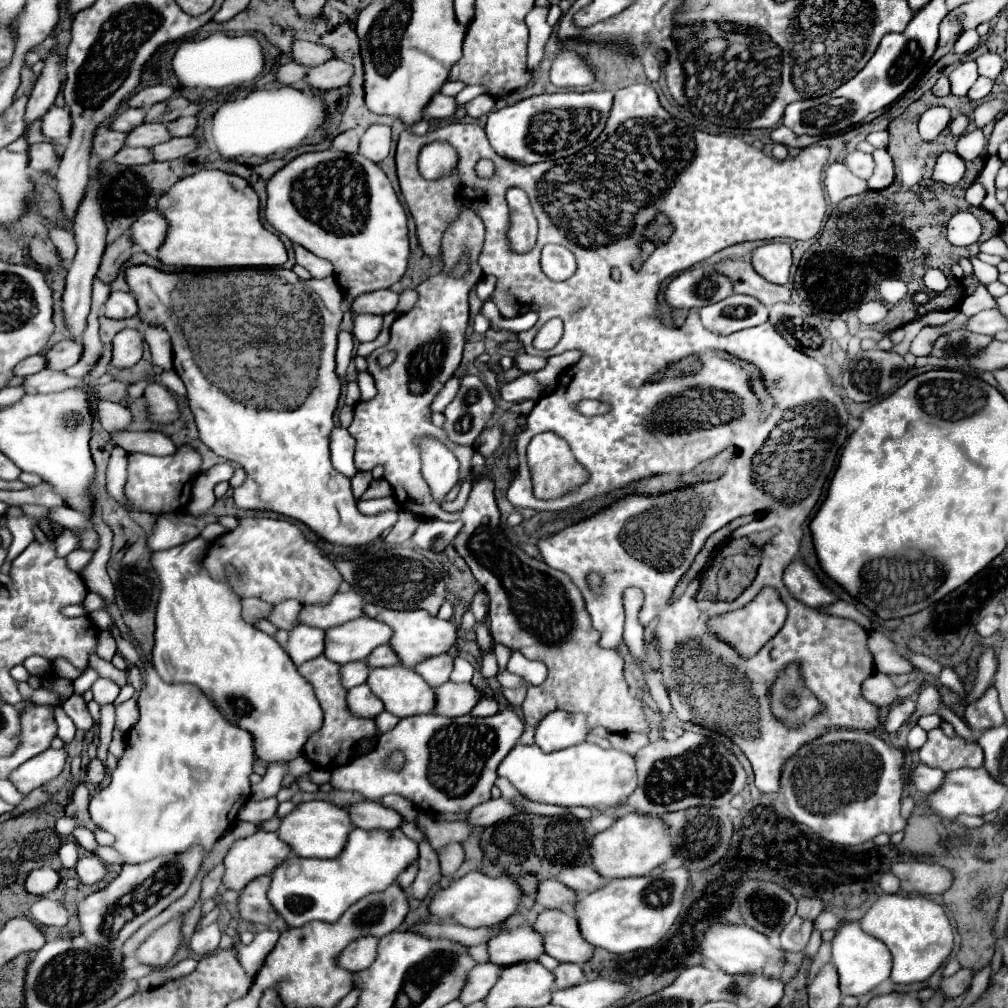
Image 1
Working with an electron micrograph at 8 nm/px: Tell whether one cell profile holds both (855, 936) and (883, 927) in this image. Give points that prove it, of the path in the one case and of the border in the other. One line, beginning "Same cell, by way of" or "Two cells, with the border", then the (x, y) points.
Two cells, with the border (858, 919), (864, 932), (871, 933), (872, 936), (879, 938), (890, 949), (893, 956), (893, 968), (889, 981)

